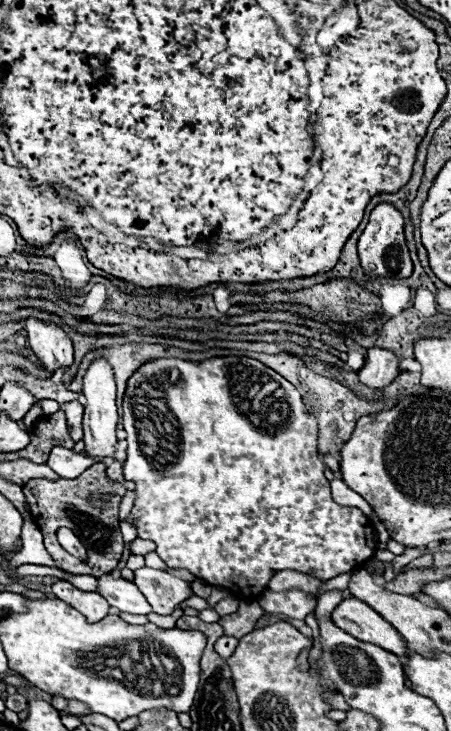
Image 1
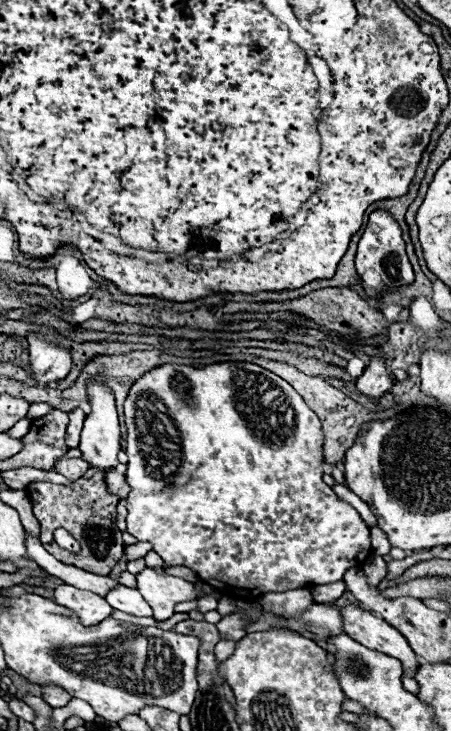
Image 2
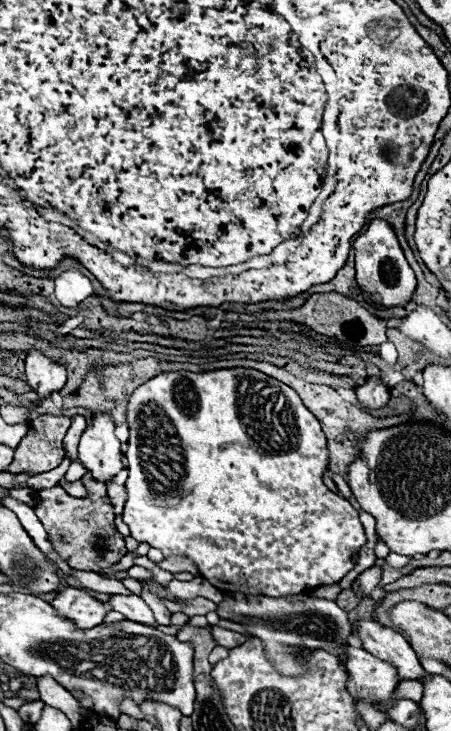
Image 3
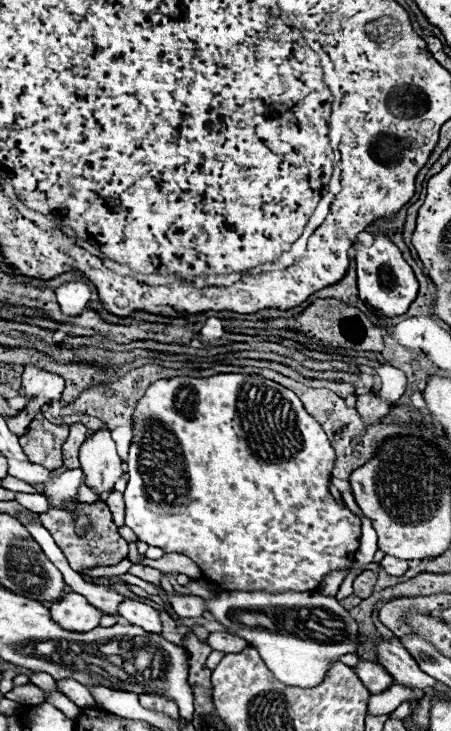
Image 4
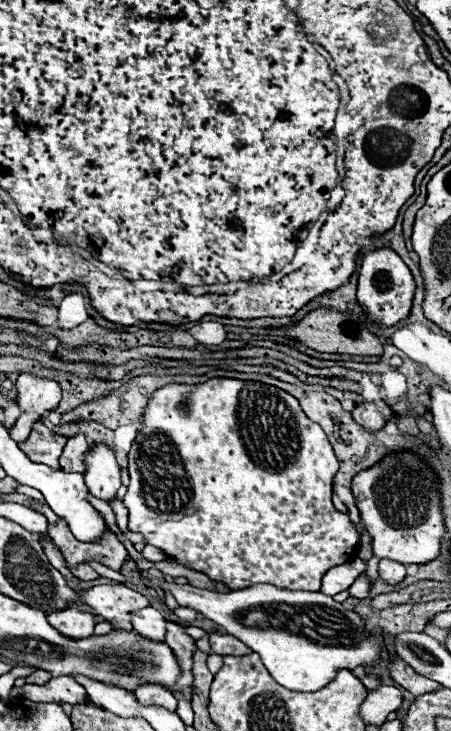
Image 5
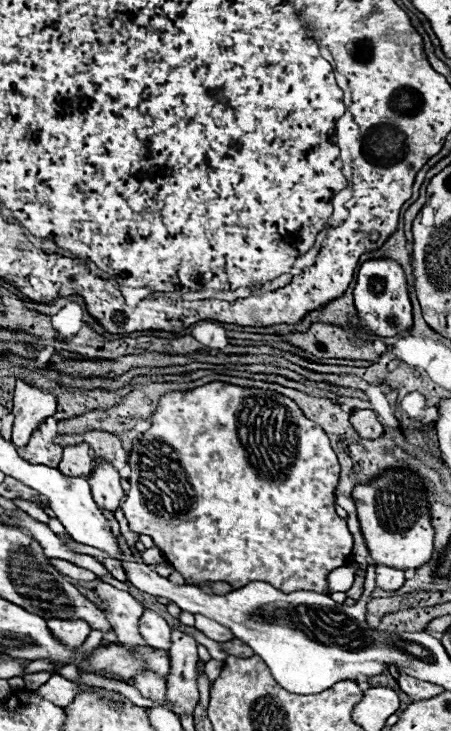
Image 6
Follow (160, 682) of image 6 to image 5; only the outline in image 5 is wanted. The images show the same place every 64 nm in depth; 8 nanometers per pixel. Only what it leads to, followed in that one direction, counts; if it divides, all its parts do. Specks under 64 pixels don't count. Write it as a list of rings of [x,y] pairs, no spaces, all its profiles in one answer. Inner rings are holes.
[[[146,684],[146,686],[140,686],[134,694],[138,696],[138,702],[144,704],[144,706],[162,706],[162,708],[166,708],[170,712],[176,710],[176,698],[166,688]]]

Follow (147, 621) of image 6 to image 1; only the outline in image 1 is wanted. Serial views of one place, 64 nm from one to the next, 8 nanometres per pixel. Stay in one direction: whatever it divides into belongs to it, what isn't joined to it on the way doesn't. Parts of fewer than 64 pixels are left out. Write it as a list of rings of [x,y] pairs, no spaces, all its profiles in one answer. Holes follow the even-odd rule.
[[[104,574],[98,578],[98,592],[110,602],[110,606],[128,614],[148,614],[152,608],[142,592],[124,578]]]

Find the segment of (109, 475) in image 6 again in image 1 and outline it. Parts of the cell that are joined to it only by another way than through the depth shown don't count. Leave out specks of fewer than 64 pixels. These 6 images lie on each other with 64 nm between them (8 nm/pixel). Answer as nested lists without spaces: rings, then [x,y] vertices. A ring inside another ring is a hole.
[[[94,358],[82,378],[84,382],[84,444],[88,456],[100,456],[112,460],[114,444],[116,444],[116,424],[118,424],[118,412],[116,412],[116,380],[112,366],[106,358]]]

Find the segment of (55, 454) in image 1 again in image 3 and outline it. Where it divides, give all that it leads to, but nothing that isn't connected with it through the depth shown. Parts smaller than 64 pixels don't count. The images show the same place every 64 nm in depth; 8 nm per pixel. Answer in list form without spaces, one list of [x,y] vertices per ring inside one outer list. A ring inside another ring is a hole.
[[[70,462],[64,478],[66,478],[68,482],[76,482],[76,480],[80,480],[84,474],[86,474],[86,468],[84,468],[80,462]]]

